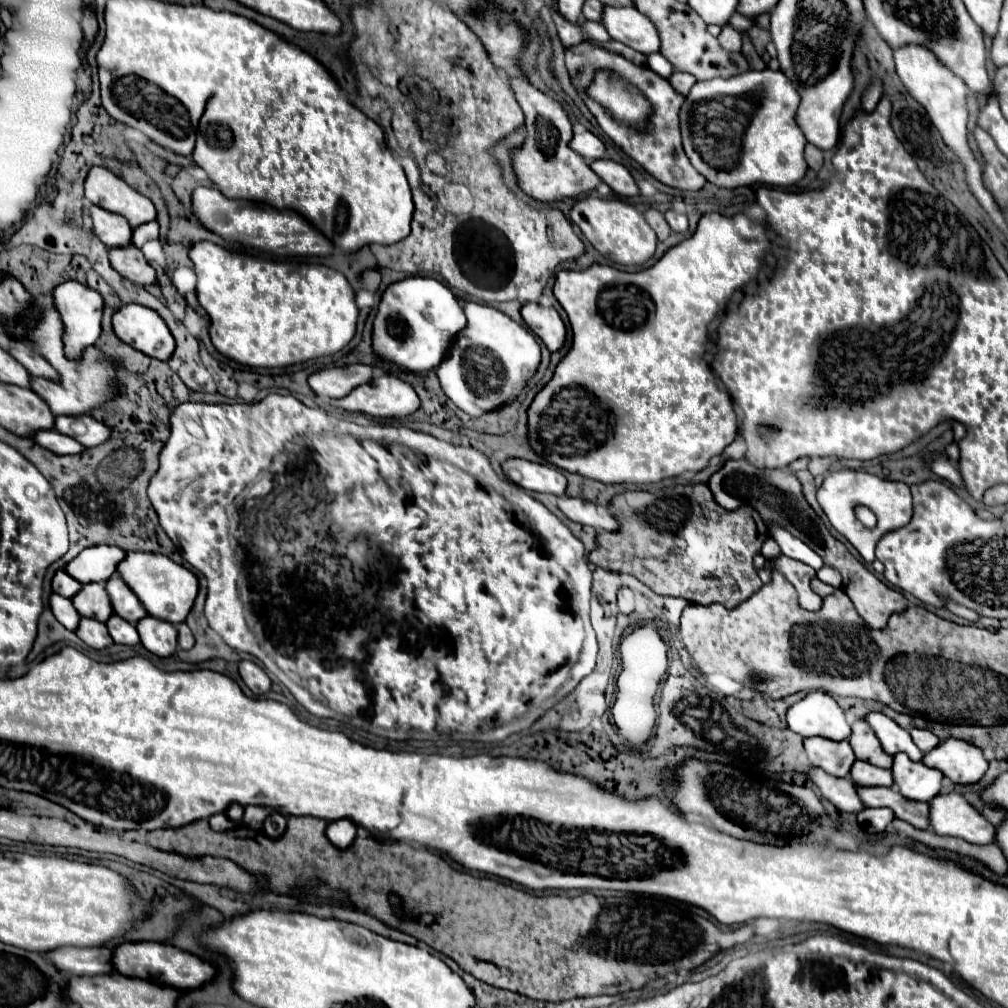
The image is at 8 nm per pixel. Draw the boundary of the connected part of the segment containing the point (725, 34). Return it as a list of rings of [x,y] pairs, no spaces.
[[[725,25],[725,27],[721,29],[717,41],[719,41],[721,47],[723,47],[725,51],[729,51],[729,53],[741,51],[741,35],[739,35],[733,27],[729,27],[729,25]]]

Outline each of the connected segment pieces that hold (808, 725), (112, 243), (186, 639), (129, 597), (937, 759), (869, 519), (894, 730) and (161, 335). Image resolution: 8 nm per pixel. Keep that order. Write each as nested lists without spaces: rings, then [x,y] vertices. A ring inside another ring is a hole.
[[[813,691],[787,711],[789,729],[801,737],[825,737],[843,741],[851,735],[851,727],[843,709],[827,693]]]
[[[91,205],[89,207],[89,219],[91,219],[89,229],[109,249],[111,247],[125,247],[125,245],[131,243],[133,229],[129,227],[129,223],[121,215],[105,211],[105,209],[97,207],[97,205]]]
[[[185,623],[177,625],[177,631],[179,631],[179,647],[181,649],[193,649],[193,643],[195,643],[195,637],[193,633],[189,631],[189,627]]]
[[[113,575],[113,579],[109,579],[105,583],[105,589],[111,597],[115,613],[119,617],[123,617],[125,621],[139,623],[141,619],[145,619],[149,615],[147,609],[143,607],[143,603],[137,599],[137,595],[127,587],[127,583],[119,575]]]
[[[953,737],[937,745],[933,751],[929,751],[923,763],[933,769],[939,769],[953,783],[963,783],[963,785],[977,783],[987,771],[987,761],[983,757],[983,751],[967,741]]]
[[[857,506],[855,512],[857,518],[863,523],[863,525],[865,525],[865,527],[875,527],[877,520],[871,510],[867,509],[867,507]]]
[[[869,713],[865,721],[873,727],[875,735],[879,737],[883,749],[885,749],[889,755],[907,753],[913,761],[921,761],[921,759],[923,759],[923,753],[921,753],[921,749],[917,749],[915,743],[911,741],[909,731],[905,731],[903,727],[899,727],[895,721],[891,721],[889,717],[885,717],[883,713]]]
[[[123,305],[113,315],[113,331],[123,343],[153,359],[169,361],[175,351],[175,339],[163,319],[143,305]]]

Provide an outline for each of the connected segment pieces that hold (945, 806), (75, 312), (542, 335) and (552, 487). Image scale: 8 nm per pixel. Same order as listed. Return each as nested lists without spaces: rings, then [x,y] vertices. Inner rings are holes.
[[[959,793],[937,795],[929,807],[931,827],[937,835],[949,835],[965,839],[967,843],[993,843],[995,827],[977,813]]]
[[[67,281],[55,287],[53,291],[53,305],[57,307],[57,313],[61,315],[63,323],[63,351],[67,359],[79,361],[83,357],[83,351],[91,345],[97,345],[99,333],[101,333],[101,307],[103,299],[97,291],[89,289],[87,285],[81,285],[77,281]]]
[[[525,303],[521,309],[521,315],[527,323],[527,327],[547,345],[551,353],[559,351],[565,343],[565,325],[559,317],[559,313],[553,307],[541,307],[537,303]]]
[[[507,459],[503,463],[503,471],[513,483],[527,491],[563,495],[567,487],[567,479],[563,477],[563,473],[551,465],[531,463],[525,459]]]

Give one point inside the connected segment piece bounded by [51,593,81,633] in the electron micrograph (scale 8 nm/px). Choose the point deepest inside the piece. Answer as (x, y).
(63, 608)

